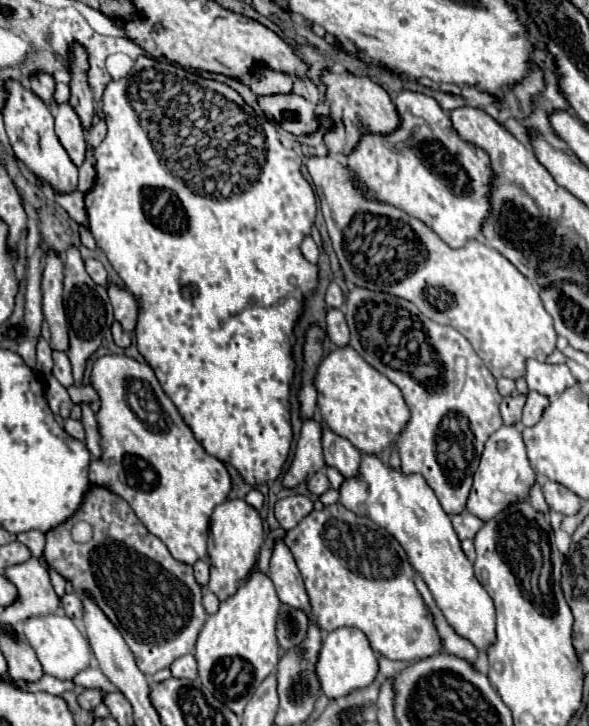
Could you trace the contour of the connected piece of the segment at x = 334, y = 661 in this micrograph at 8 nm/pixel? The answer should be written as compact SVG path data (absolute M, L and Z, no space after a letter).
M338 628L324 636L320 656L316 662L316 676L320 680L322 692L334 700L346 696L354 688L364 688L372 684L378 672L378 656L372 652L368 638L358 628Z

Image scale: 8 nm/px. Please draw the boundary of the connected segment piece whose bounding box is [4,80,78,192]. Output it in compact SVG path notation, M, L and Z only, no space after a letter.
M6 80L4 90L8 94L4 102L4 126L12 150L18 160L22 160L32 172L36 172L44 182L48 182L58 192L72 192L78 184L78 168L72 164L68 154L64 152L56 132L54 132L54 118L48 106L28 88L24 88L16 80Z

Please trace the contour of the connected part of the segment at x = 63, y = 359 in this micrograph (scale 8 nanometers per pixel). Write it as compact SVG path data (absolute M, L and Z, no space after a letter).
M52 352L54 356L54 368L52 368L52 374L56 376L56 380L62 384L62 386L72 386L74 380L72 380L72 368L70 368L70 360L64 352Z

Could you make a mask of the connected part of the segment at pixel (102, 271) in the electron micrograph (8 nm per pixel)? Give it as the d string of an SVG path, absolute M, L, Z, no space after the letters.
M88 258L86 262L86 272L90 274L90 278L96 282L96 284L106 284L106 268L102 266L100 260L94 260L94 258Z

